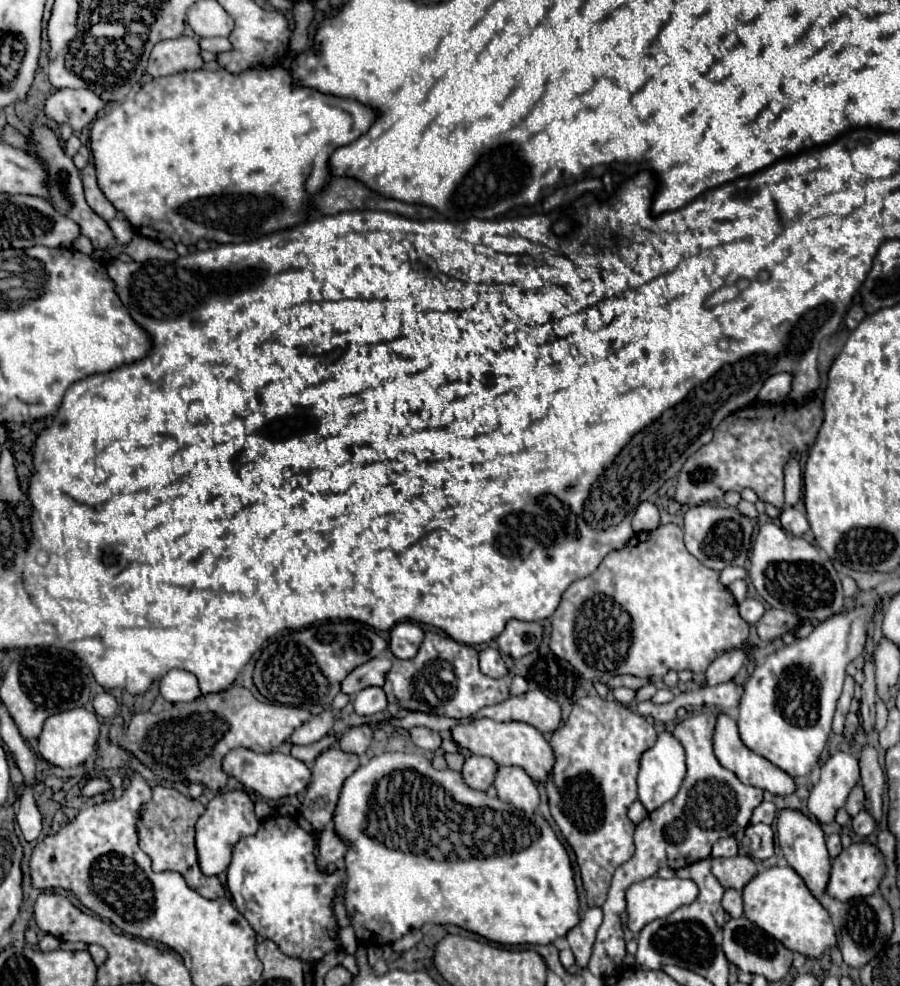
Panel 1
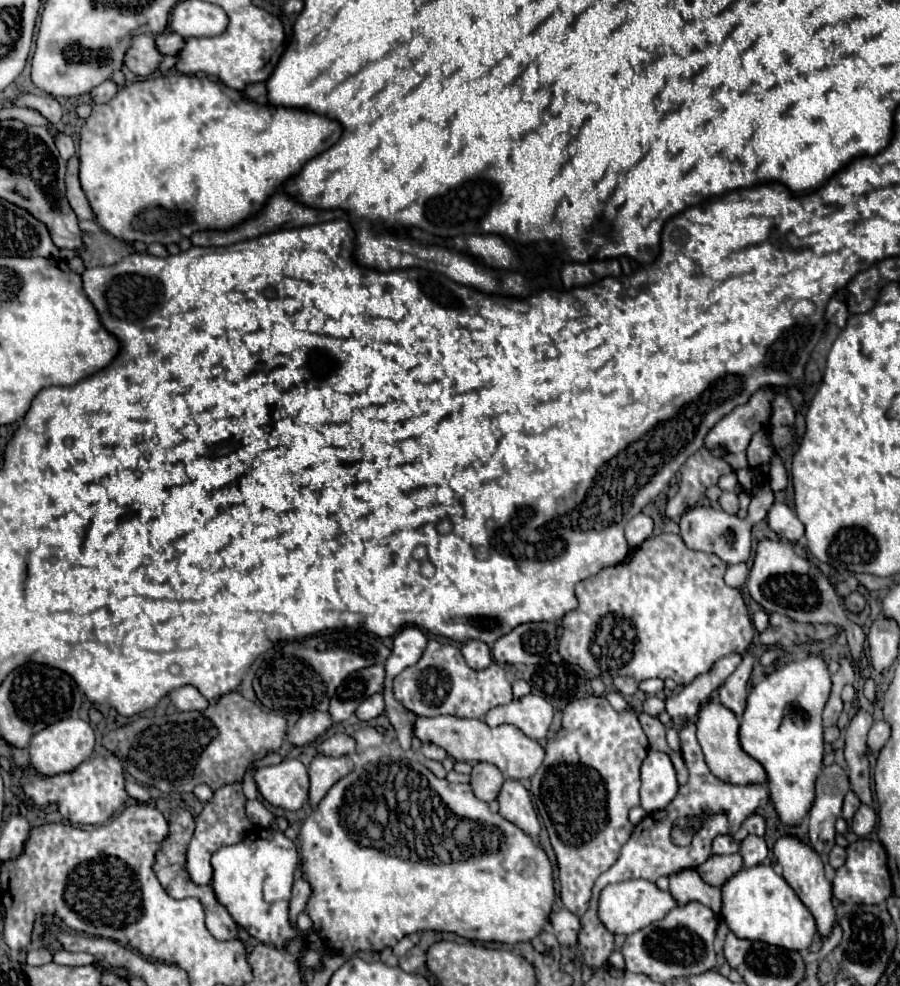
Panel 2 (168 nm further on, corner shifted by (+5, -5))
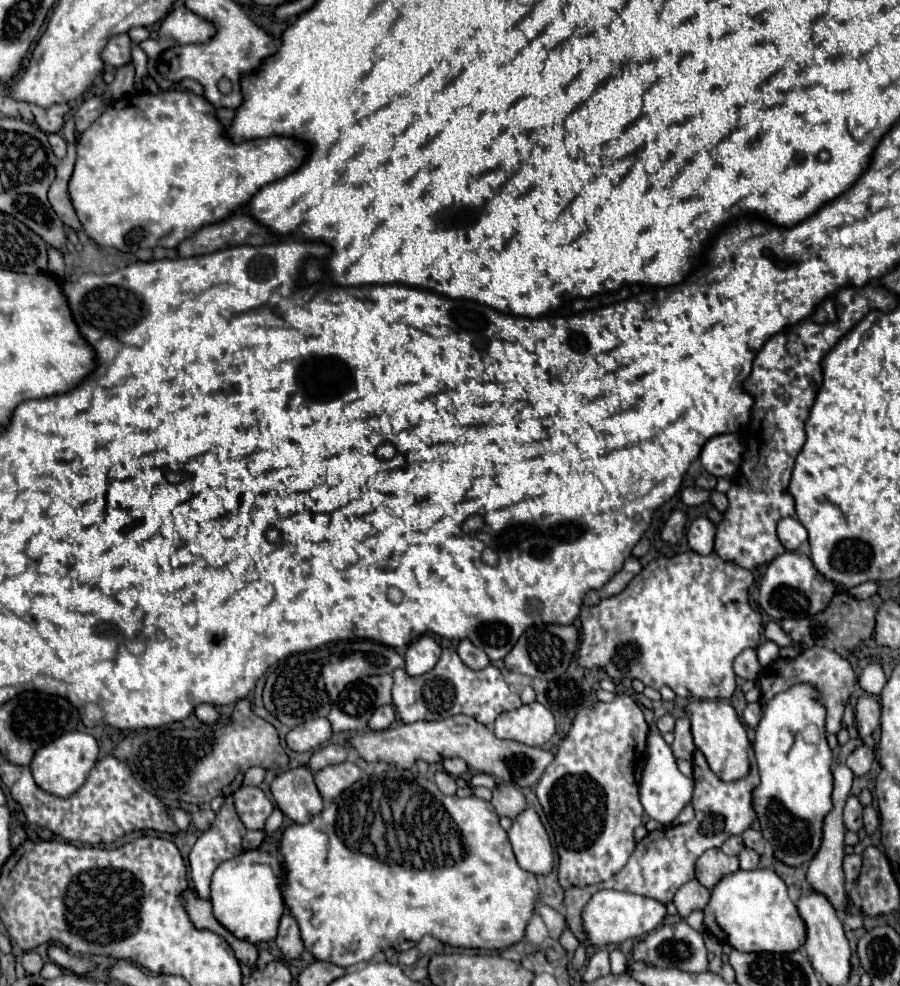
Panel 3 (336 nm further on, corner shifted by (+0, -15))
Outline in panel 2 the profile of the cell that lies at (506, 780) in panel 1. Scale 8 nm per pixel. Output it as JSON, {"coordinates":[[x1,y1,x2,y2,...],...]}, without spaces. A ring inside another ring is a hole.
{"coordinates":[[506,780,502,786,502,792,498,796,498,804,500,804,500,816,502,818,516,824,530,838,538,840,540,822,538,822,538,816,534,812,530,794,520,782]]}

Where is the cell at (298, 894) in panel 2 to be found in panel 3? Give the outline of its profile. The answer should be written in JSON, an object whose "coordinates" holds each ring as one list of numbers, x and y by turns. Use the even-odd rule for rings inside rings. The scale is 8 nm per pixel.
{"coordinates":[[285,912,283,918,281,918,279,934,277,934,275,942,277,942,277,948,281,950,281,954,283,954,287,960,297,960,297,958,301,958,301,954,305,952,299,926,295,924,295,918,293,918,289,912]]}

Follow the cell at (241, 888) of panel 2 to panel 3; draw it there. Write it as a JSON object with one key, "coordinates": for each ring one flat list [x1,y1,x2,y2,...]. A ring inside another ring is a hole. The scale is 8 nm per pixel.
{"coordinates":[[245,850,239,856,225,860,213,872,211,904,215,918,237,938,251,944,275,940,279,920,285,912,283,864,277,856,265,850]]}

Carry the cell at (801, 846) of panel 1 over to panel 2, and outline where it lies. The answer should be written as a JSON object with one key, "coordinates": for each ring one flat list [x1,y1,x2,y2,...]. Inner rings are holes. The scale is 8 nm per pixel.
{"coordinates":[[788,836,788,838,780,838,774,846,774,854,778,864,784,870,784,878,786,882,792,886,792,890,798,894,798,898,802,900,802,904,812,912,814,920,816,920,816,928,818,934,822,938,828,938,832,934,832,926,836,922,836,910,832,906,832,886,824,876,824,866,822,860,818,858,818,854,814,854,814,850,806,844,802,844,800,840]]}

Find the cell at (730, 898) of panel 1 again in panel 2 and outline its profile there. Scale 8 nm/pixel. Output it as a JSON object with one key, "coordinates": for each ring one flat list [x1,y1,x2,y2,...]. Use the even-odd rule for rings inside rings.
{"coordinates":[[692,868,670,876,670,894,678,906,686,906,688,902,700,902,708,906,714,914,720,912,720,888,708,886]]}

